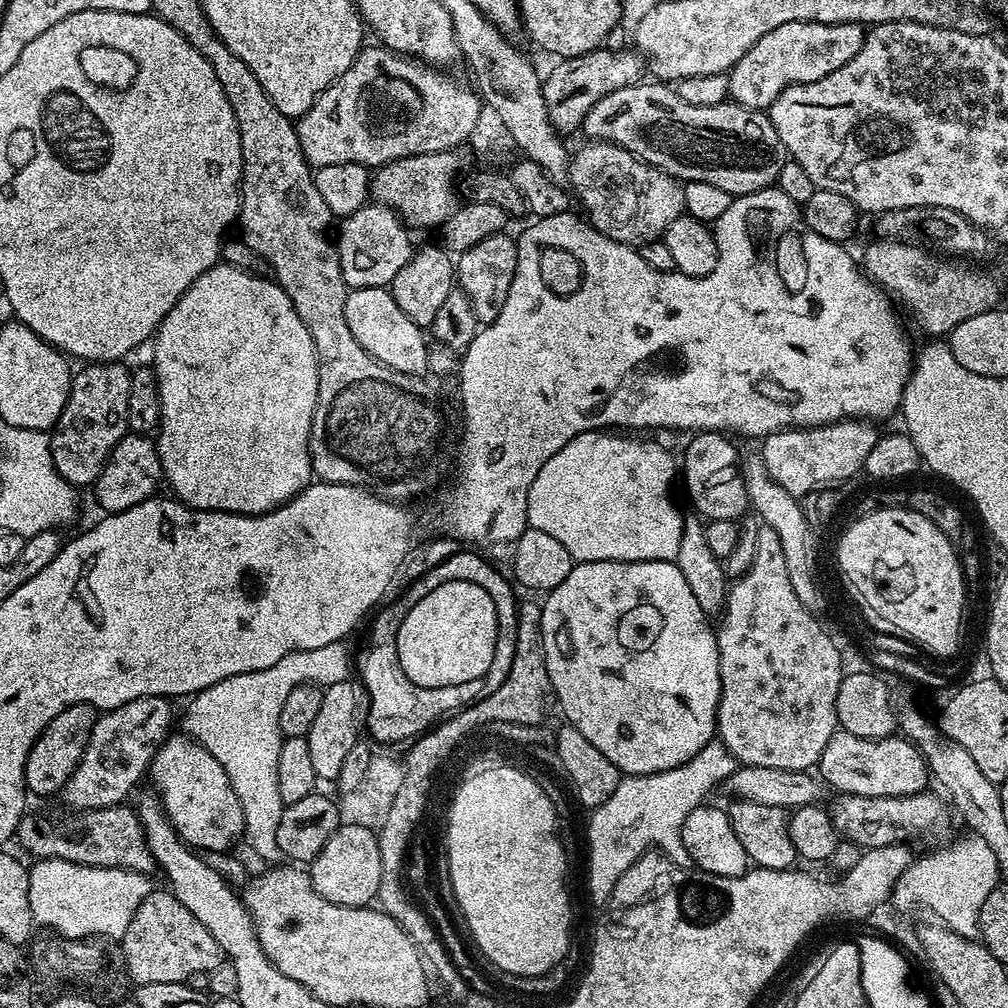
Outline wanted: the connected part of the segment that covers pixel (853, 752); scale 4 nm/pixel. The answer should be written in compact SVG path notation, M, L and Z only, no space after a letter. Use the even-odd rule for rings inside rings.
M843 730L835 732L830 742L826 742L826 750L822 750L822 758L818 765L818 776L829 789L837 788L837 793L849 792L859 796L909 796L915 792L925 791L930 784L927 763L911 740L896 734L881 740L867 740Z

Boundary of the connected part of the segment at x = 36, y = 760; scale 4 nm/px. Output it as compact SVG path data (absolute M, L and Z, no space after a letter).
M75 704L62 710L62 714L51 720L46 730L42 730L26 758L24 787L31 795L32 792L36 796L52 796L55 792L57 795L66 786L66 782L80 765L86 742L90 742L90 730L94 730L97 715L97 709L89 704Z

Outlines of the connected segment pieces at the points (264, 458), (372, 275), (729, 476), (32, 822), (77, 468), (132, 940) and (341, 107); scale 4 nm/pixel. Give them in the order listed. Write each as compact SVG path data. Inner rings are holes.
M217 262L213 268L206 270L191 286L186 290L186 294L182 294L182 298L178 298L178 302L170 310L170 314L166 314L166 318L160 323L156 330L154 343L152 348L151 367L156 373L156 381L158 382L158 394L160 395L160 427L155 433L154 439L156 441L156 449L160 455L162 462L162 470L164 471L164 480L172 487L171 495L179 500L182 504L188 504L191 508L210 508L218 512L240 512L243 516L261 516L264 512L272 512L280 505L288 503L293 496L307 488L309 484L313 483L314 473L312 470L312 451L308 443L312 437L312 419L314 418L314 410L316 409L316 399L318 398L318 362L316 361L316 344L310 338L310 330L306 330L306 326L302 322L302 318L298 318L298 310L294 310L294 302L290 302L290 298L286 294L286 290L282 290L275 279L267 278L263 280L262 277L256 276L255 271L245 270L243 268L236 268L233 264L225 264Z
M375 202L362 205L358 210L354 210L354 214L343 217L339 224L340 237L335 237L334 243L342 266L342 278L348 283L349 289L388 288L398 274L398 270L402 270L402 266L406 266L406 262L410 262L414 251L413 233L408 225L400 219L400 215L394 209Z
M696 432L684 448L682 456L682 488L692 499L691 506L705 521L739 521L749 511L746 482L741 472L742 456L736 453L729 437L723 432Z
M117 806L115 808L86 808L69 811L69 816L56 816L51 820L48 816L32 816L26 814L20 819L16 828L15 839L32 855L32 858L41 860L65 860L86 866L99 868L121 868L152 874L157 871L156 859L144 837L144 831L139 819L131 807Z
M92 362L75 373L72 378L72 389L68 395L66 406L56 420L55 428L51 429L50 450L54 458L54 466L58 474L67 484L81 486L80 484L95 485L98 474L106 466L114 446L129 435L130 429L126 418L126 402L130 398L130 378L132 373L129 365L124 362Z
M170 890L149 891L148 897L140 903L126 934L122 937L122 947L128 975L136 984L146 982L188 982L191 976L212 972L220 964L222 953L220 943L178 902Z
M361 47L350 70L346 70L346 74L342 74L325 92L320 93L314 106L310 106L310 110L306 110L306 114L295 121L302 154L313 169L354 162L375 170L407 156L450 152L459 149L460 143L470 140L482 105L481 97L471 87L468 89L466 85L443 76L439 67L399 55L391 48L368 47Z

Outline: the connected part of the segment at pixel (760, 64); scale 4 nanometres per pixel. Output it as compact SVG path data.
M786 22L778 30L770 30L766 38L758 38L746 54L727 73L728 95L744 108L767 110L791 84L818 82L826 74L834 74L838 66L846 66L858 50L862 50L866 28L863 24L823 24L822 22Z

